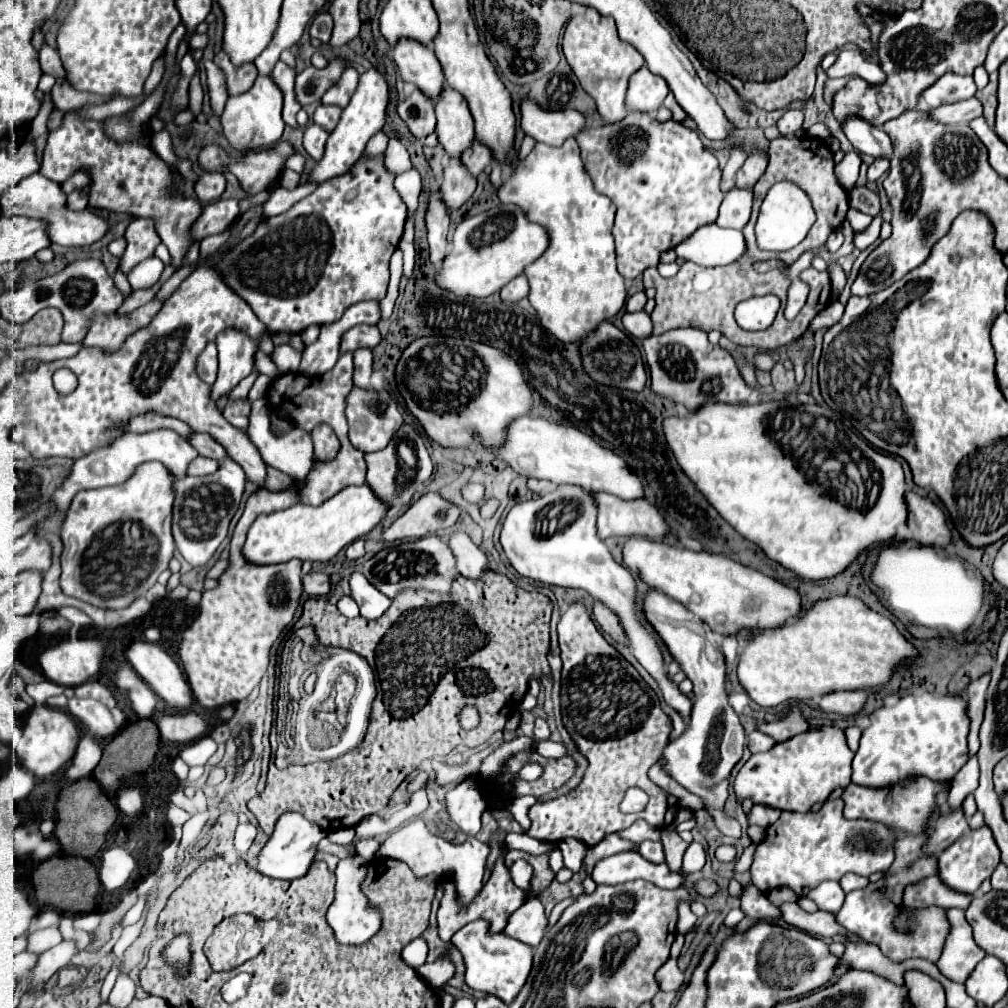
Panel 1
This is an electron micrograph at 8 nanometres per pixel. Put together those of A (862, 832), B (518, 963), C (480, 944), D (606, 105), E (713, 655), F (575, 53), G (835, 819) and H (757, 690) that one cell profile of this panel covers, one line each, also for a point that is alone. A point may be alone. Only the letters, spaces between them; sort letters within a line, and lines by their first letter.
A G
B C
D F
E
H

